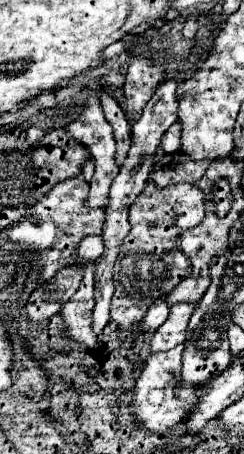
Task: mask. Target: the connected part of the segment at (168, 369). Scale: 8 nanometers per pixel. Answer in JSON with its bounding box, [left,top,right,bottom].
[132,346,198,434]

